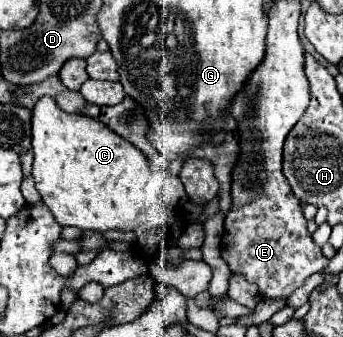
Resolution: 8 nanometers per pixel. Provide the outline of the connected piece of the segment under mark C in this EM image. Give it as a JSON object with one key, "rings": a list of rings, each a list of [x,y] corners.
{"rings":[[[47,96],[35,104],[31,128],[35,188],[57,224],[95,232],[129,232],[139,226],[145,184],[151,180],[151,168],[141,150],[91,118],[59,110],[55,100]]]}

